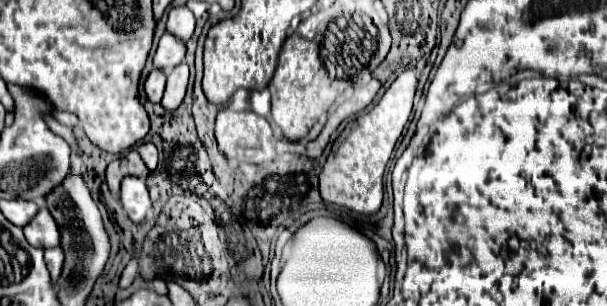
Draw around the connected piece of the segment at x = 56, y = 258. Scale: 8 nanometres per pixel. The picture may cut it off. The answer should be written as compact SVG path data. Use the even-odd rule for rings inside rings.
M49 248L49 250L45 250L45 264L47 264L53 280L59 278L63 262L65 262L65 252L61 252L61 248Z

